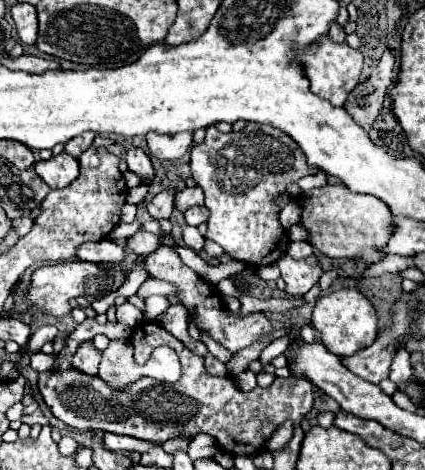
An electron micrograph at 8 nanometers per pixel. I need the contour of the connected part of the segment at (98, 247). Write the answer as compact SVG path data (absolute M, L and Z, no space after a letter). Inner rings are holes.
M108 239L96 243L84 243L76 251L76 259L92 263L120 263L124 259L124 249Z

